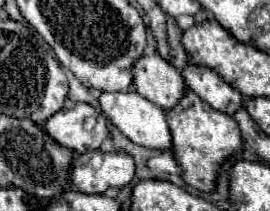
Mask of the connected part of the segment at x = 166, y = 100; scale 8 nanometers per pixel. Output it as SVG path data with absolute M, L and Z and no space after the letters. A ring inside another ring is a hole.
M155 53L141 57L133 65L133 77L133 89L163 111L177 107L187 93L183 75Z

